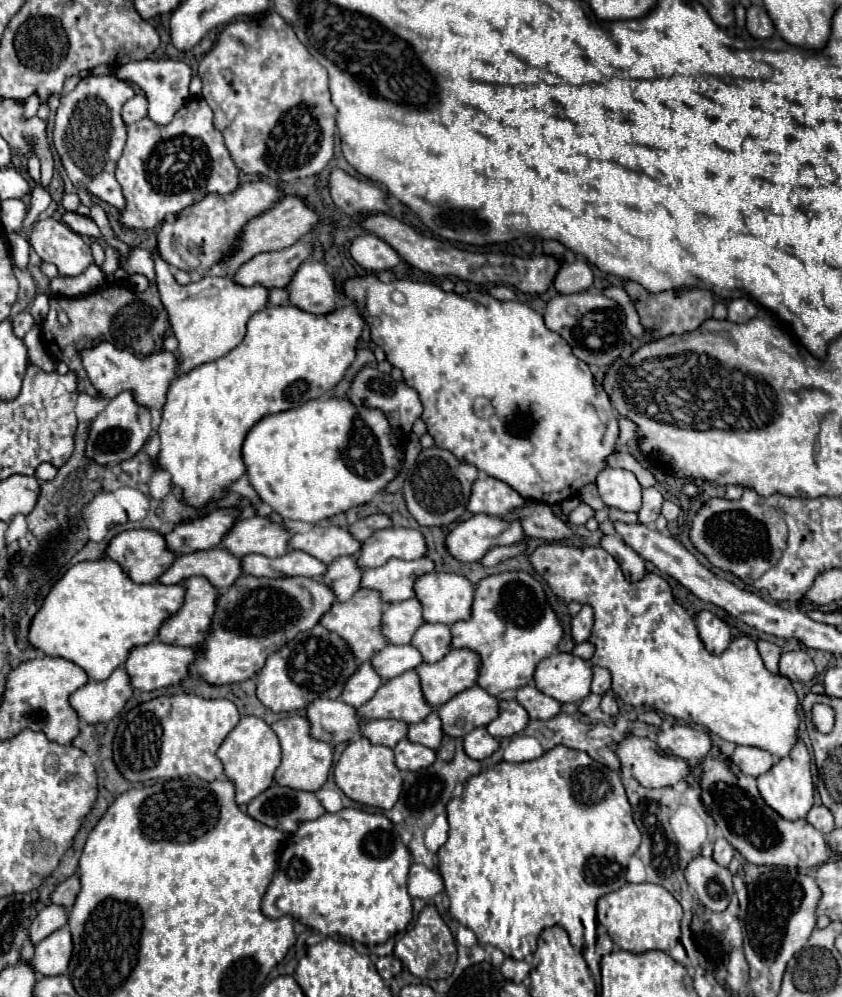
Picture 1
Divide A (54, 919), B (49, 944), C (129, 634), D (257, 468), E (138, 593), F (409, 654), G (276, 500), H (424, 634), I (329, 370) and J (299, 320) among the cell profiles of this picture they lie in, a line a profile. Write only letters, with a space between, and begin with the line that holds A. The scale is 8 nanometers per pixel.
A
B
C E
D G
F
H
I J

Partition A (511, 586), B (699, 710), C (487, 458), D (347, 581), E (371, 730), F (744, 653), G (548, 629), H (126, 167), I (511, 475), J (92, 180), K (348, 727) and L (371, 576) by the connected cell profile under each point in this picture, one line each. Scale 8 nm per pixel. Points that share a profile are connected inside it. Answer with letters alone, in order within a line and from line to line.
A G
B F
C I
D
E
H
J
K
L

